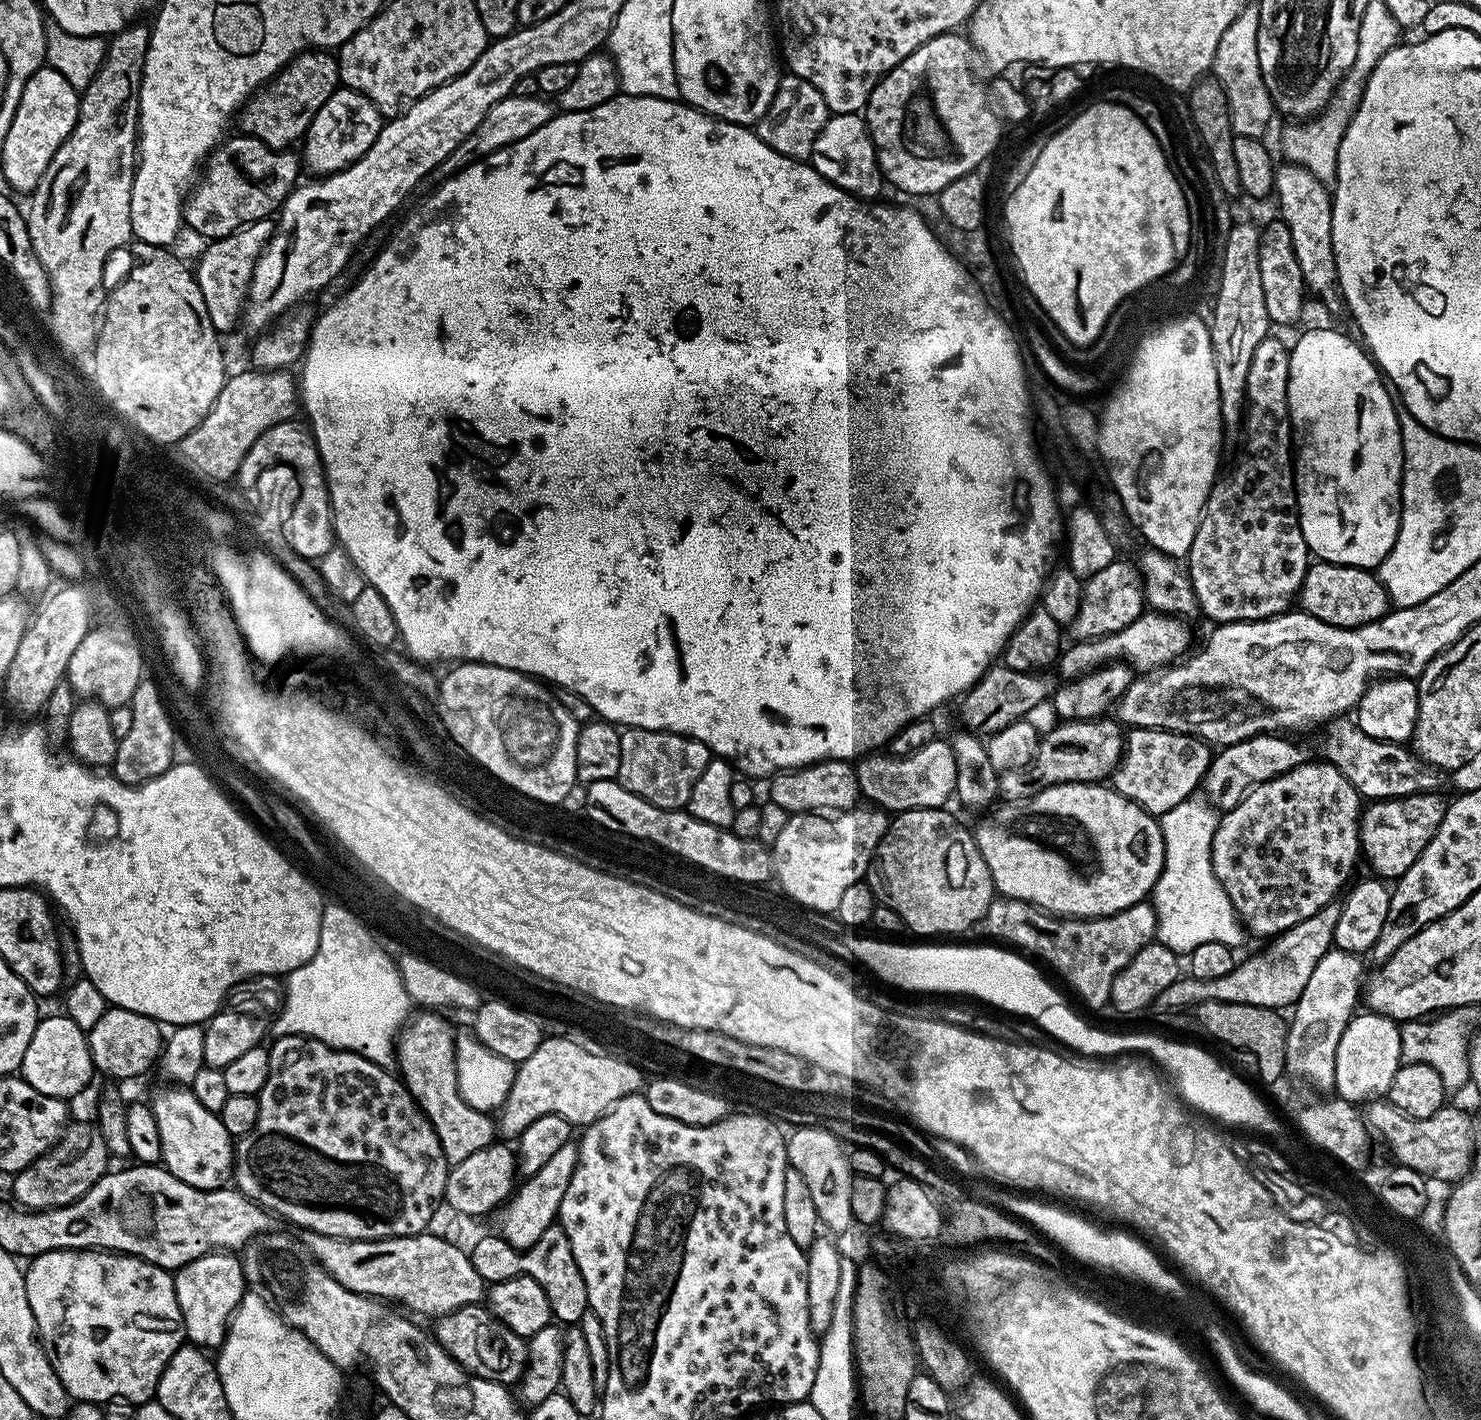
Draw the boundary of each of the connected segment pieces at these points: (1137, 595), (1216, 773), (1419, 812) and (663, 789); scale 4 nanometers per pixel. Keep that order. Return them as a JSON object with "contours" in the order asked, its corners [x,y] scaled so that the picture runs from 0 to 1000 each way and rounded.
{"contours":[[[[758,393],[749,396],[749,399],[741,401],[741,404],[732,408],[731,427],[728,427],[728,432],[722,440],[724,451],[740,451],[742,448],[749,448],[755,444],[760,444],[763,438],[772,434],[774,430],[772,425],[772,408],[770,406],[770,401]]],[[[854,517],[835,524],[828,524],[816,537],[812,558],[819,569],[828,570],[836,568],[836,565],[839,565],[839,562],[845,555],[848,555],[858,548],[863,548],[874,542],[877,538],[884,537],[884,535],[885,532],[879,525],[874,524],[872,520],[868,520],[864,517]]],[[[972,557],[955,558],[951,561],[945,561],[943,563],[930,563],[926,569],[918,576],[918,599],[920,605],[927,611],[930,618],[935,620],[942,620],[955,607],[957,607],[957,601],[963,599],[963,593],[968,590],[971,582],[974,582],[974,576],[978,568],[977,563],[972,561]]],[[[421,513],[419,516],[419,525],[420,537],[417,537],[416,549],[425,559],[431,559],[431,562],[436,562],[436,565],[445,569],[459,570],[464,568],[469,551],[471,551],[474,542],[477,542],[482,534],[474,523],[454,515]]]]}

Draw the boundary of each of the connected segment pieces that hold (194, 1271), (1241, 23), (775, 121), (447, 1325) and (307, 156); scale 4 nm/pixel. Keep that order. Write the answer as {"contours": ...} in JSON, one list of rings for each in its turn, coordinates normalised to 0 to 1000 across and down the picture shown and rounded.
{"contours":[[[[147,880],[118,894],[117,908],[120,920],[123,923],[125,942],[138,950],[148,950],[154,940],[154,930],[166,909],[165,894],[162,891],[161,884],[154,880]]],[[[845,1],[841,2],[836,13],[833,13],[831,18],[828,18],[828,24],[825,24],[825,30],[822,30],[822,35],[818,44],[820,56],[823,56],[829,70],[831,86],[833,94],[835,96],[853,96],[856,87],[860,82],[859,70],[852,55],[852,46],[849,46],[850,18],[850,5]]],[[[529,52],[525,58],[523,72],[520,72],[517,80],[515,80],[513,85],[510,87],[509,92],[515,100],[517,100],[517,103],[525,106],[525,108],[545,113],[550,106],[550,97],[552,97],[555,89],[558,89],[560,81],[558,69],[555,69],[555,66],[552,66],[547,58]]],[[[315,918],[294,930],[294,944],[300,949],[304,956],[309,958],[321,969],[346,976],[354,968],[357,958],[357,947],[354,942],[347,939],[344,934],[340,932],[333,924],[324,918]]],[[[228,61],[225,68],[219,72],[215,80],[209,86],[208,92],[204,96],[205,107],[204,115],[214,125],[221,124],[223,121],[230,121],[235,115],[238,115],[255,97],[258,89],[257,79],[244,65],[238,62]]]]}

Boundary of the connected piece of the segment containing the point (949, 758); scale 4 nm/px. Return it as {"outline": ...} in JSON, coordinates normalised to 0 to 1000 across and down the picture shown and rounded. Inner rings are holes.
{"outline":[[[639,520],[629,521],[617,531],[587,531],[577,536],[581,560],[584,564],[604,573],[618,569],[637,569],[646,559],[646,537]]]}

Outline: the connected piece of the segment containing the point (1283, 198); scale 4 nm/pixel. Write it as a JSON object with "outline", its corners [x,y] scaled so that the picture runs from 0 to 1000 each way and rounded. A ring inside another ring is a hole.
{"outline":[[[865,115],[862,119],[861,140],[864,140],[864,154],[871,162],[874,179],[879,190],[880,202],[884,206],[891,206],[895,213],[903,211],[901,170],[899,170],[899,139],[897,133],[885,120],[876,115]]]}

